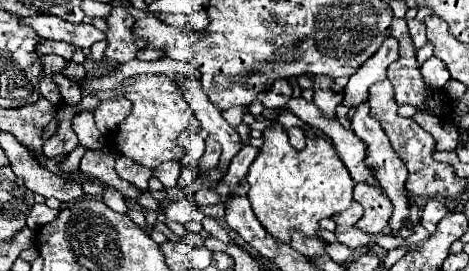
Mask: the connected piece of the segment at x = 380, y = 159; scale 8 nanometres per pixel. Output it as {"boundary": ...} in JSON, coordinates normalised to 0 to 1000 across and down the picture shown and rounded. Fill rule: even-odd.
{"boundary":[[[785,380],[759,395],[755,424],[751,424],[751,476],[755,491],[780,528],[780,601],[789,601],[789,616],[797,616],[797,653],[806,661],[806,675],[814,683],[814,697],[823,705],[823,720],[832,727],[836,756],[840,756],[840,786],[832,801],[832,845],[840,860],[849,860],[857,838],[866,838],[866,808],[870,808],[870,786],[874,786],[874,742],[870,742],[870,705],[861,697],[861,668],[870,653],[870,624],[866,609],[857,601],[857,587],[840,565],[823,491],[814,483],[810,454],[802,439],[793,439],[785,424]]]}

